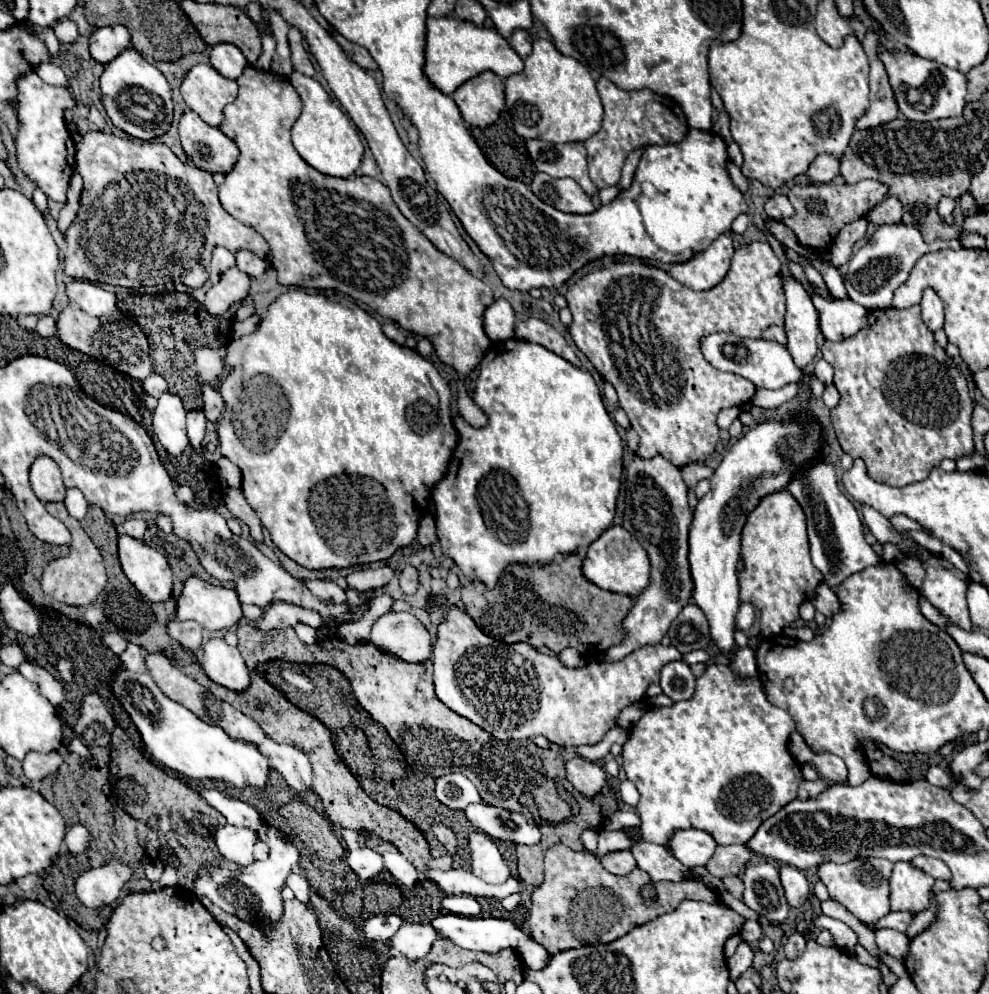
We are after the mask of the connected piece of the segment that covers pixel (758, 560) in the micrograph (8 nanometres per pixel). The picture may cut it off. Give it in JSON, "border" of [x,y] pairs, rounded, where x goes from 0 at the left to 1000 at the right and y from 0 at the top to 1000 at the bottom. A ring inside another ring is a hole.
{"border":[[[797,493],[772,499],[766,509],[756,515],[750,533],[750,565],[752,571],[746,577],[748,604],[768,614],[768,632],[772,640],[789,638],[807,622],[807,610],[823,600],[825,590],[833,581],[819,565],[813,515]]]}

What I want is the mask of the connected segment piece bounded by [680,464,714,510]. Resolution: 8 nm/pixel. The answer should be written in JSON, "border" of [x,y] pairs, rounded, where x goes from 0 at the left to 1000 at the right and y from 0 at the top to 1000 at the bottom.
{"border":[[[696,467],[696,469],[690,469],[690,483],[692,487],[696,489],[696,507],[698,507],[698,513],[702,513],[706,501],[702,497],[702,489],[712,483],[712,481],[718,481],[722,477],[720,471],[716,471],[714,467]]]}

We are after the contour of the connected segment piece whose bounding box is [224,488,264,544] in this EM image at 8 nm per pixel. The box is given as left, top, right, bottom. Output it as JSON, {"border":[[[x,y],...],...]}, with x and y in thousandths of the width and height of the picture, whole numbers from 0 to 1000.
{"border":[[[233,491],[233,493],[229,495],[226,505],[229,505],[231,513],[233,513],[241,523],[245,523],[245,525],[251,529],[255,543],[261,545],[261,547],[265,547],[265,545],[267,545],[267,539],[265,539],[265,531],[263,531],[263,521],[261,521],[261,517],[253,511],[253,507],[247,503],[245,495]]]}

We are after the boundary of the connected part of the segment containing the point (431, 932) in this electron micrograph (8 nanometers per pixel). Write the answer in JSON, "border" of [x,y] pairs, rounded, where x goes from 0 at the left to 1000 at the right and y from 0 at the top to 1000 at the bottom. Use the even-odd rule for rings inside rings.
{"border":[[[408,930],[394,946],[394,960],[396,962],[411,962],[415,966],[423,966],[431,962],[443,944],[443,938],[437,930]]]}

